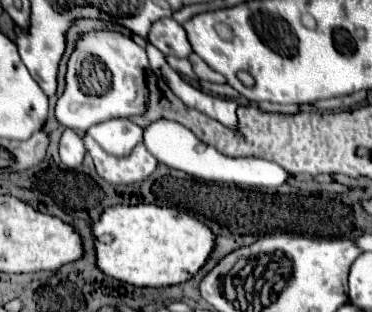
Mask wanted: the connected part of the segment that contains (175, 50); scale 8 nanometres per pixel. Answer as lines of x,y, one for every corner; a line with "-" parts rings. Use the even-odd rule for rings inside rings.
161,18
153,24
149,32
151,44
155,44
165,56
177,56
177,58
187,58
193,50
187,40
185,28
175,22
173,18

